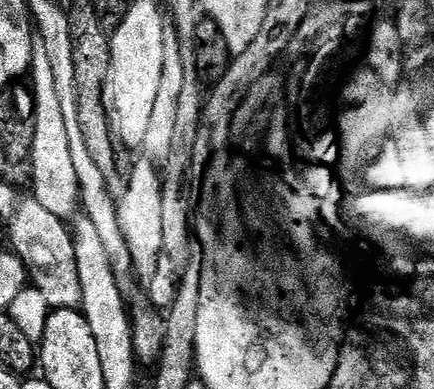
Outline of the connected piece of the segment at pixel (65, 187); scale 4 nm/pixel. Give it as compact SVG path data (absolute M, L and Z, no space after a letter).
M37 47L32 50L29 75L33 77L33 139L29 145L31 150L31 167L33 169L33 191L31 197L49 213L59 218L66 218L77 209L79 186L77 173L74 172L73 157L69 152L69 139L65 130L65 121L61 112L60 98L57 97L53 80L52 61L45 50Z

